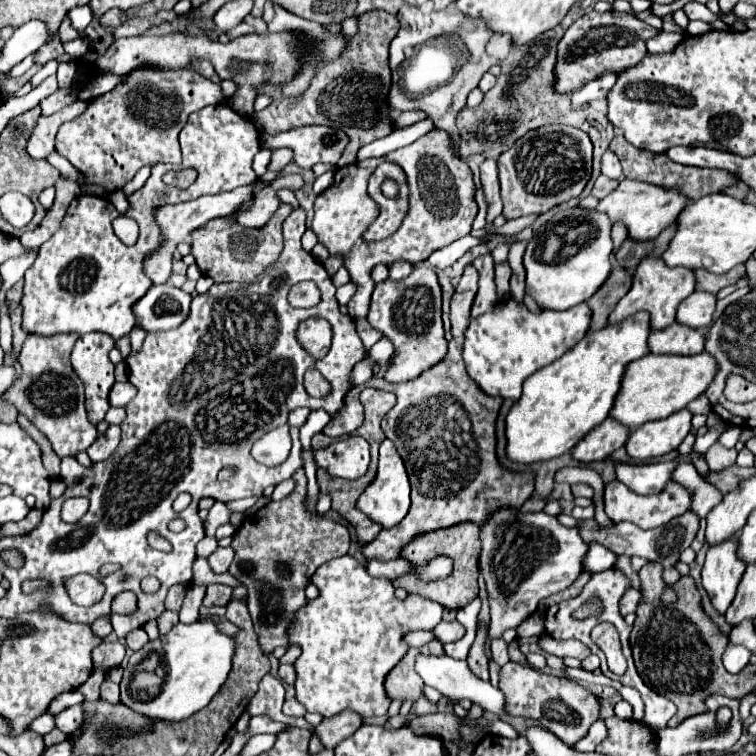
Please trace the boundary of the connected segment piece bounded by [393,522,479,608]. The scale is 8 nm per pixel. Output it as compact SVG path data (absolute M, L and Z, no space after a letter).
M463 522L463 524L451 526L451 528L445 528L445 530L423 534L423 536L415 538L413 542L409 542L403 548L403 556L409 558L409 560L435 558L439 554L447 554L447 556L455 558L455 570L449 578L435 580L435 582L421 582L421 580L415 580L415 576L405 576L405 578L395 580L393 584L395 584L395 588L401 586L407 592L431 598L433 602L439 602L445 608L463 608L479 594L479 588L477 588L477 576L479 576L479 526L473 524L473 522Z

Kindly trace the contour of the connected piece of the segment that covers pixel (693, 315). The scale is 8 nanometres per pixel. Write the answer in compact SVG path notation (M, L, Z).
M693 292L677 308L677 322L689 328L707 328L715 312L717 298L709 292Z

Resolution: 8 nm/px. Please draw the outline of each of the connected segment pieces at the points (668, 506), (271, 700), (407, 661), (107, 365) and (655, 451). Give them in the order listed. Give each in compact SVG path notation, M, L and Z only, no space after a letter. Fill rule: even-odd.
M619 480L609 482L605 486L605 512L607 512L609 520L613 520L613 522L627 520L627 522L633 522L635 526L639 526L643 530L667 524L669 520L673 520L673 518L681 516L685 510L689 510L689 504L691 504L689 492L677 482L669 482L667 488L661 494L655 494L655 496L639 496Z
M267 674L259 682L257 694L251 698L247 712L249 712L251 716L265 714L265 716L269 716L271 720L277 720L277 722L283 722L283 724L289 724L289 726L309 728L303 718L299 718L299 720L297 720L297 718L289 718L289 716L285 716L285 714L281 712L283 700L285 700L283 682L273 675Z
M411 648L405 658L387 674L385 678L385 690L391 700L401 700L401 702L417 702L423 696L423 680L419 674L415 674L415 658L421 654L419 648Z
M83 334L83 336L79 336L79 340L75 342L75 348L71 352L71 366L85 386L85 396L87 396L85 408L87 408L87 418L93 426L103 422L107 410L111 408L109 392L115 384L115 376L113 376L113 362L109 360L107 354L113 346L115 346L115 340L107 334Z
M679 410L669 418L645 422L635 432L631 432L625 448L631 460L647 462L651 458L665 456L683 442L691 432L691 412Z

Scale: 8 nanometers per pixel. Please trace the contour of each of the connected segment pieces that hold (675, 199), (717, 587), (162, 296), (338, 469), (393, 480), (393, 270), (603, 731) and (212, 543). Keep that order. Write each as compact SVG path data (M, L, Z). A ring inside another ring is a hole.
M621 180L619 186L605 196L599 202L599 210L603 214L607 214L611 218L611 222L623 222L627 228L629 238L635 238L635 242L641 240L653 240L657 238L665 228L669 228L679 212L687 206L687 198L683 198L677 190L667 190L667 188L659 188L659 186L649 186L647 182L639 182L639 180Z
M735 538L711 546L707 550L707 558L701 572L703 588L707 590L707 596L711 598L711 604L719 614L725 614L727 606L731 606L739 586L739 578L745 570L745 564L735 556L735 550Z
M171 282L161 286L151 286L139 302L135 302L133 310L137 316L137 326L145 332L163 332L175 330L187 320L187 312L191 312L193 296Z
M351 436L351 440L339 440L327 448L315 450L317 468L327 470L327 474L335 478L361 478L367 472L369 462L369 444L359 436Z
M383 440L381 442L381 448L379 448L379 460L381 460L381 466L377 470L377 476L375 480L367 486L367 490L359 496L359 510L363 514L367 514L367 518L371 518L373 522L379 522L379 526L383 528L391 528L395 526L397 522L403 520L403 516L407 514L409 510L409 478L407 478L407 470L405 470L405 464L401 460L401 456L397 454L395 450L395 444L391 440Z
M393 262L393 264L389 264L389 278L403 278L407 272L411 272L411 268L413 268L413 264L409 264L409 262Z
M597 720L597 722L589 728L589 734L587 734L581 742L577 742L575 746L577 746L579 750L595 750L595 746L597 746L603 738L607 738L607 726L605 726L605 720Z
M205 536L205 538L199 542L199 546L197 546L197 556L207 558L211 552L215 552L215 548L217 548L217 538Z

